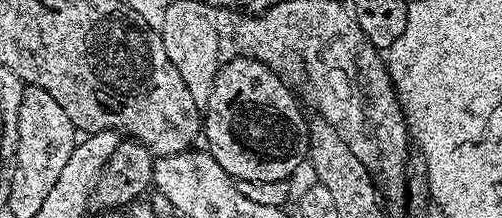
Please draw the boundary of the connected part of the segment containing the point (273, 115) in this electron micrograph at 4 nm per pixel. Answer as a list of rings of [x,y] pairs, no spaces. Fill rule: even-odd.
[[[235,56],[221,65],[214,80],[214,88],[208,97],[208,105],[202,110],[202,138],[208,141],[207,153],[237,183],[282,182],[288,180],[300,164],[308,158],[308,127],[304,114],[296,103],[293,87],[253,58]]]

